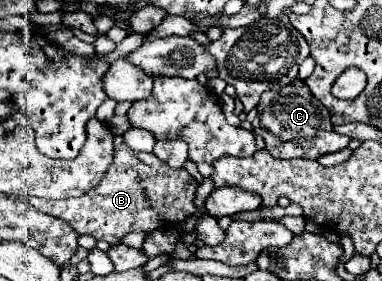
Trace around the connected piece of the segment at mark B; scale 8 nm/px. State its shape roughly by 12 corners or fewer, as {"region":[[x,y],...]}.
{"region":[[122,143],[98,187],[38,211],[118,245],[194,217],[196,179]]}

